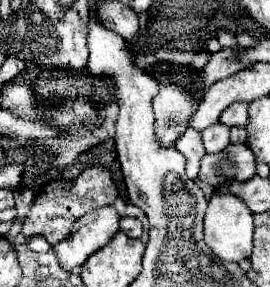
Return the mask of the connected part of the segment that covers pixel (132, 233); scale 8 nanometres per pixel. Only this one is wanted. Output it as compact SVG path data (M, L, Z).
M121 217L121 231L125 231L129 237L137 239L143 233L143 225L137 217Z

